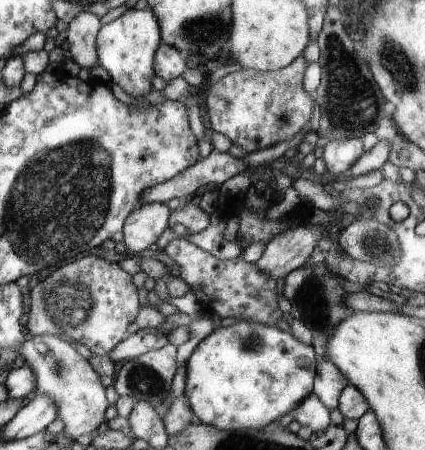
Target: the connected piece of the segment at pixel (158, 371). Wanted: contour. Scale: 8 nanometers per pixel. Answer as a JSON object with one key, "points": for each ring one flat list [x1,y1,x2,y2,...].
{"points":[[168,343,160,350,148,351,119,364,113,382,116,392,119,396,130,396,137,401,146,400,151,405,160,405,160,402,164,402,166,398,172,396,172,382,177,371,176,356,176,346]]}

